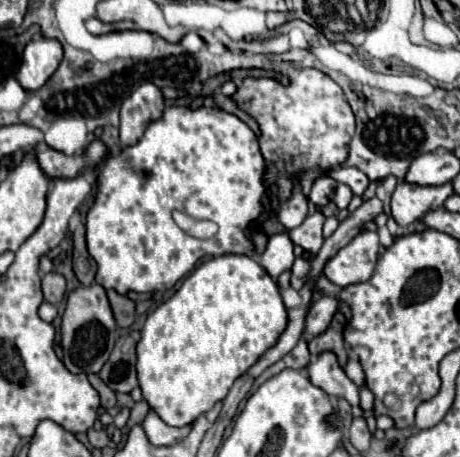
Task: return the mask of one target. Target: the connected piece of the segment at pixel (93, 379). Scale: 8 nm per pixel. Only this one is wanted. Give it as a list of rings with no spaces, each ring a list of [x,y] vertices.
[[[95,374],[95,376],[89,376],[89,382],[91,382],[91,386],[99,392],[101,402],[115,402],[115,404],[117,404],[117,400],[115,400],[115,392],[111,392],[111,388],[107,388],[107,386],[99,380],[97,374]]]

